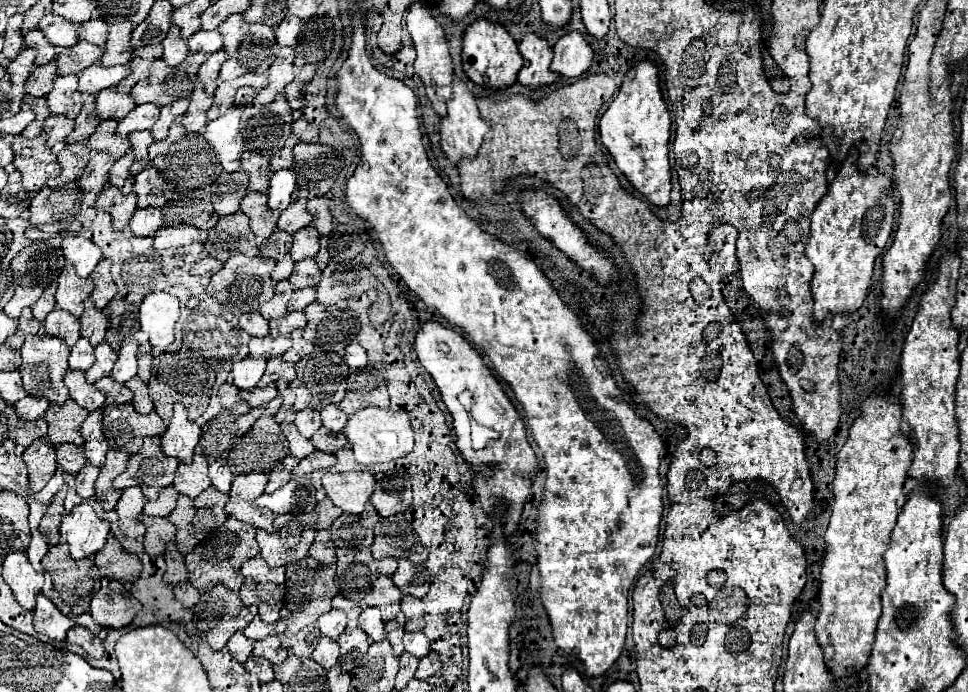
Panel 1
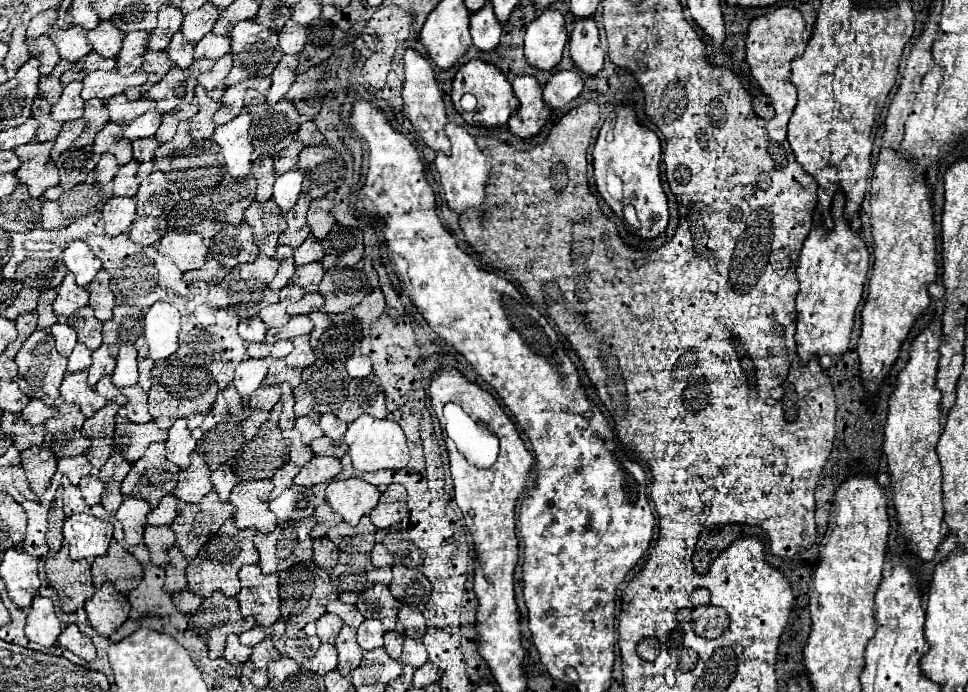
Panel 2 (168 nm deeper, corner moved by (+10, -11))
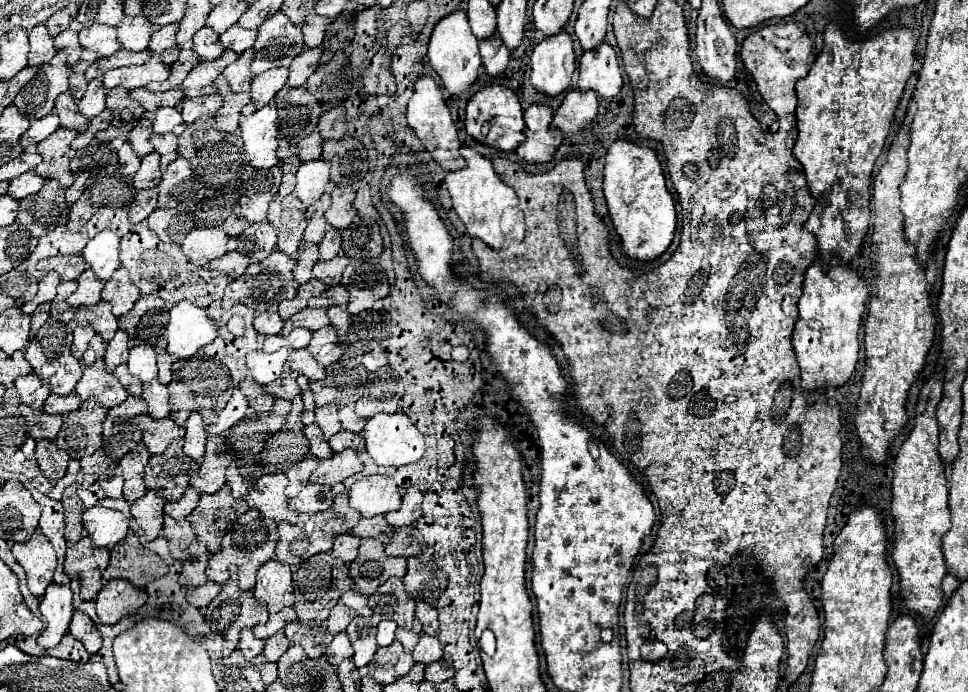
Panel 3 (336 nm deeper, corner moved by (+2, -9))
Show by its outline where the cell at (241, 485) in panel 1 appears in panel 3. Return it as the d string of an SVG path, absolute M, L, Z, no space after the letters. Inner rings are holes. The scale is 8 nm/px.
M271 473L271 477L263 477L263 481L257 481L255 487L245 495L245 501L259 509L263 517L295 523L299 515L289 509L289 499L285 495L289 475L291 473Z

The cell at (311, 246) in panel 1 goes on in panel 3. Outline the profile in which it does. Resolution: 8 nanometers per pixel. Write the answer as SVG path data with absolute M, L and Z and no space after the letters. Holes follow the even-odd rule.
M329 227L329 231L325 233L319 249L321 249L321 261L333 259L341 249L341 231L335 229L335 227Z

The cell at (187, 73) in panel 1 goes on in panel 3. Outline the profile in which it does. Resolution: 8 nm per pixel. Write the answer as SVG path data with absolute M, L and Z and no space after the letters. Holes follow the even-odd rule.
M227 49L223 53L223 57L209 61L209 63L199 63L191 75L187 75L187 79L183 81L183 91L187 99L195 99L195 97L203 97L203 95L215 95L217 87L215 87L215 79L223 73L223 69L227 65L231 65L235 61L235 57L239 57L233 49Z

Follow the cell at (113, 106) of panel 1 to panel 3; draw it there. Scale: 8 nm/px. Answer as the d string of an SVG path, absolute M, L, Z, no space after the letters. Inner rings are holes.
M145 87L133 89L133 91L131 91L131 97L133 97L135 101L139 101L147 111L157 111L157 109L163 107L163 105L177 105L177 103L179 103L179 101L173 99L173 97L165 97L165 93L153 93L153 91L145 89Z

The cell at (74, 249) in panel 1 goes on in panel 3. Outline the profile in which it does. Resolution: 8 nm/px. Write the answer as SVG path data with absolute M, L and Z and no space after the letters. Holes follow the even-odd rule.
M105 229L97 237L93 237L87 247L83 249L83 257L87 265L95 271L95 277L101 281L111 279L115 269L119 269L119 237L111 231Z

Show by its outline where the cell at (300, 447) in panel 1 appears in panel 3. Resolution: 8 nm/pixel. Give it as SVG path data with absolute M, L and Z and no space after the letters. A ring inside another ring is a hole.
M309 433L309 443L311 443L311 453L317 457L317 459L329 459L333 455L333 449L331 445L321 437L321 433Z

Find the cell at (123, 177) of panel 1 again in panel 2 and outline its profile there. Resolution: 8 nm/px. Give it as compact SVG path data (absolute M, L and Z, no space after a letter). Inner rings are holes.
M135 159L119 167L117 175L113 177L113 195L117 195L117 197L133 197L135 195L135 191L139 187L139 183L135 179L135 171L137 171Z

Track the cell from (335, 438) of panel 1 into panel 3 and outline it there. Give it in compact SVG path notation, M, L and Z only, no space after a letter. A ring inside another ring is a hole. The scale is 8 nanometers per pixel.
M339 431L335 437L331 437L331 449L337 453L337 451L345 451L347 447L355 447L357 445L357 435L351 433L351 431Z

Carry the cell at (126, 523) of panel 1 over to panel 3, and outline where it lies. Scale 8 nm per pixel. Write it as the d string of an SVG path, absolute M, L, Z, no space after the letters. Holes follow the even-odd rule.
M149 491L145 497L137 499L131 505L131 515L137 521L137 525L145 531L145 537L151 541L155 539L163 529L163 499L157 495L157 491Z

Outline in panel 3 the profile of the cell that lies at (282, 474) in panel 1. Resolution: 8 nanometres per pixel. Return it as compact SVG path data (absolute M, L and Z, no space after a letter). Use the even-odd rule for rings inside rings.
M305 459L305 461L297 463L297 465L294 465L286 472L291 473L291 475L289 475L289 485L285 489L285 495L287 495L288 498L295 497L299 491L308 484L310 475L318 467L318 464L318 459L317 461Z

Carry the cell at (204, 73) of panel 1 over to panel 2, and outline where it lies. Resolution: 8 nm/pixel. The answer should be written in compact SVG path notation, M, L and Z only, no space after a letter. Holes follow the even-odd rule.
M223 55L219 61L215 61L215 65L207 73L197 77L197 83L207 91L207 97L211 97L211 99L219 99L221 97L221 93L225 89L223 79L231 71L231 65L233 65L231 55Z

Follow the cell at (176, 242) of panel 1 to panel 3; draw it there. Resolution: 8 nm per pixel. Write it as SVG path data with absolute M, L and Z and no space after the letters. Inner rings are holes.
M191 229L181 239L181 249L195 265L207 265L211 259L227 253L227 241L231 235L223 229Z

